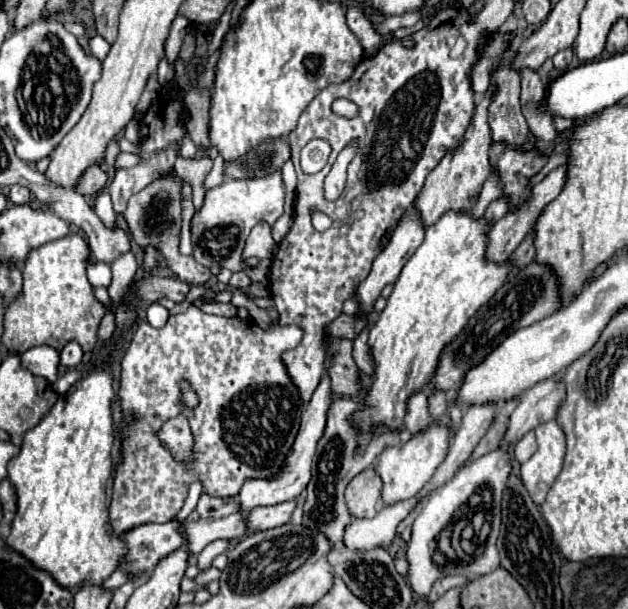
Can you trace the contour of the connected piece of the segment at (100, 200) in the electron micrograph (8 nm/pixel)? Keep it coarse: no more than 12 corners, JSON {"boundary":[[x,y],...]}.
{"boundary":[[108,193],[96,197],[94,211],[104,225],[116,225]]}

